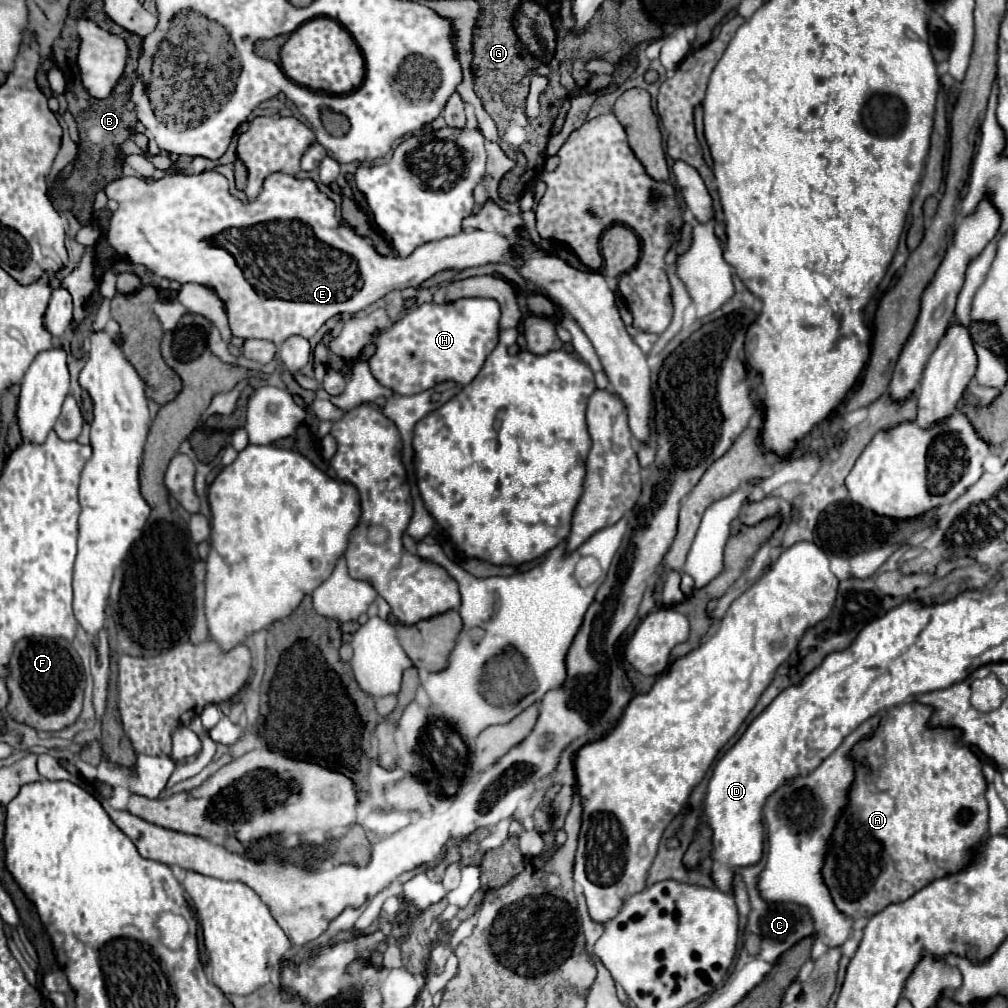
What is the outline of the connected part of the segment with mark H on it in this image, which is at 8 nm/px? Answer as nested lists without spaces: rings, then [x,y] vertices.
[[[457,299],[451,303],[435,305],[435,303],[423,303],[415,309],[411,309],[407,315],[403,315],[397,321],[391,321],[385,309],[375,309],[365,317],[351,317],[345,321],[343,331],[329,343],[329,349],[339,355],[345,361],[343,375],[351,373],[351,363],[355,363],[365,345],[375,345],[375,353],[367,359],[369,369],[373,377],[387,389],[399,395],[415,395],[427,389],[433,389],[441,381],[455,381],[457,385],[471,383],[479,369],[483,367],[483,361],[487,355],[497,347],[499,343],[499,305],[497,301],[489,299]]]

